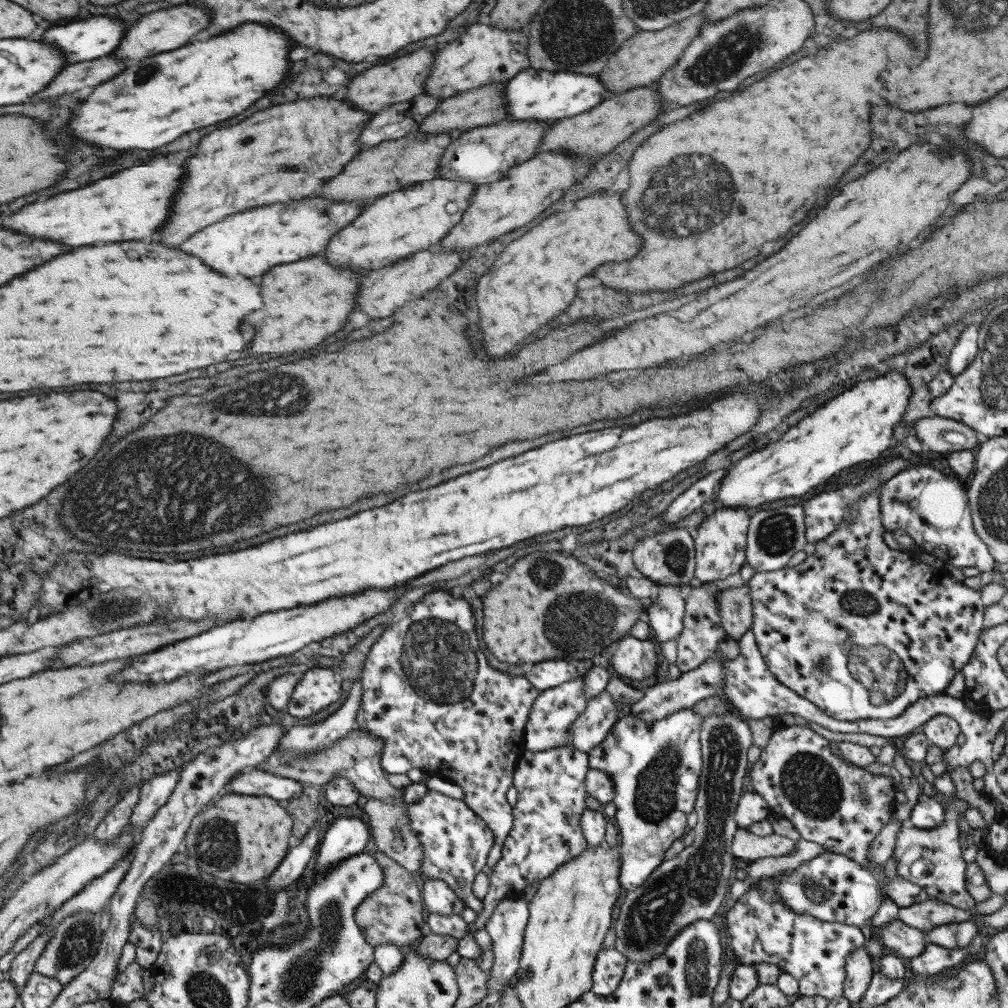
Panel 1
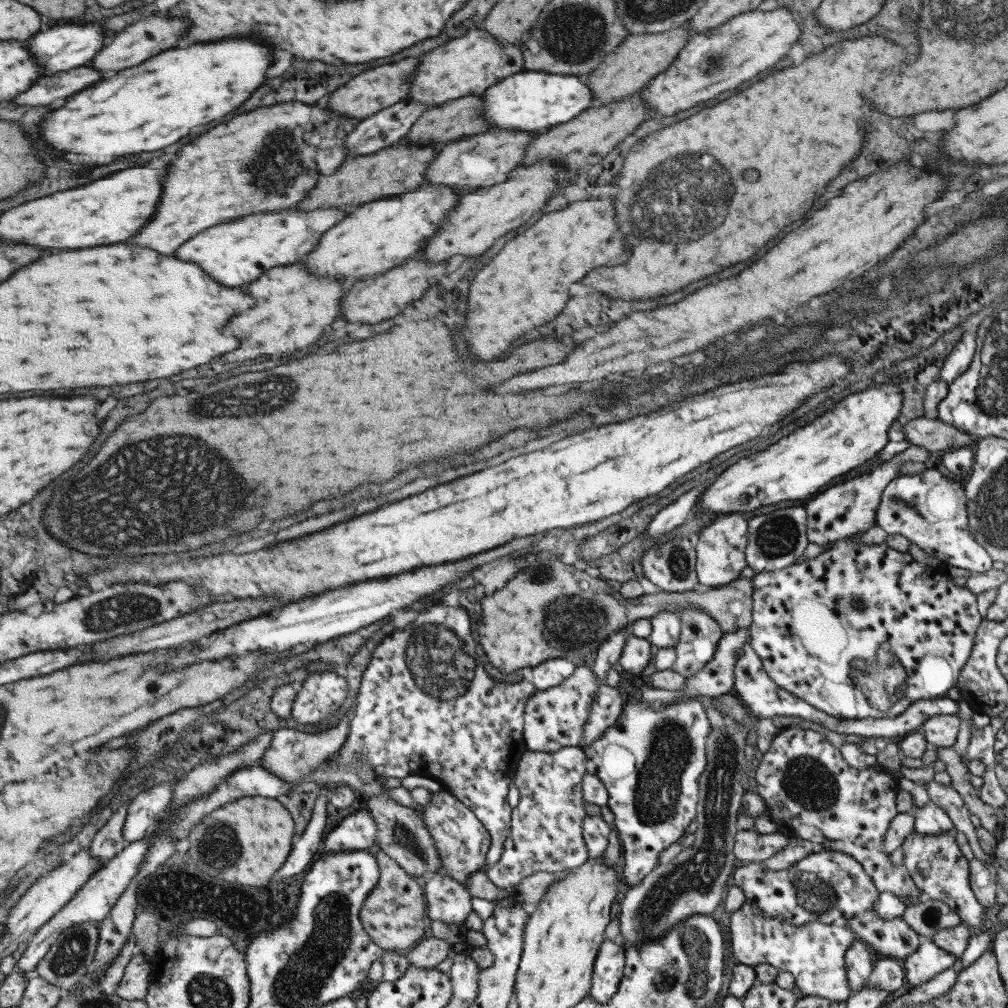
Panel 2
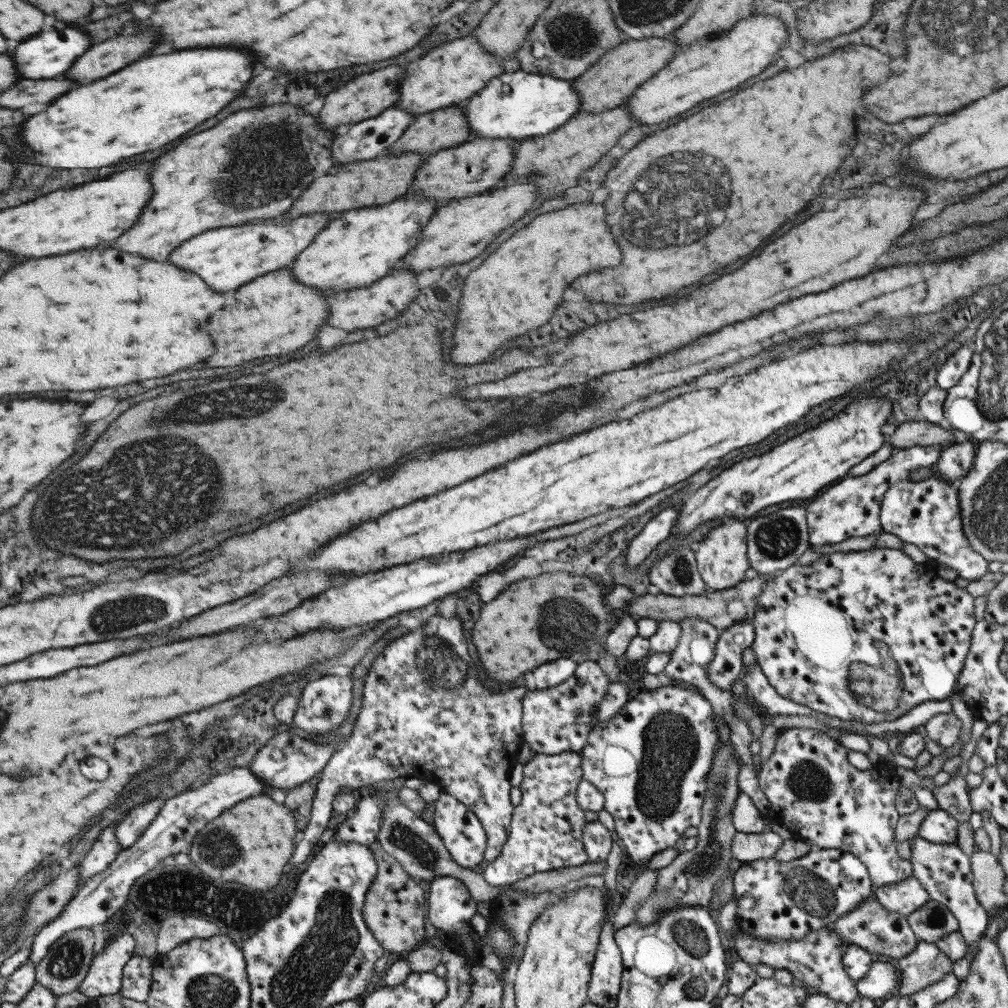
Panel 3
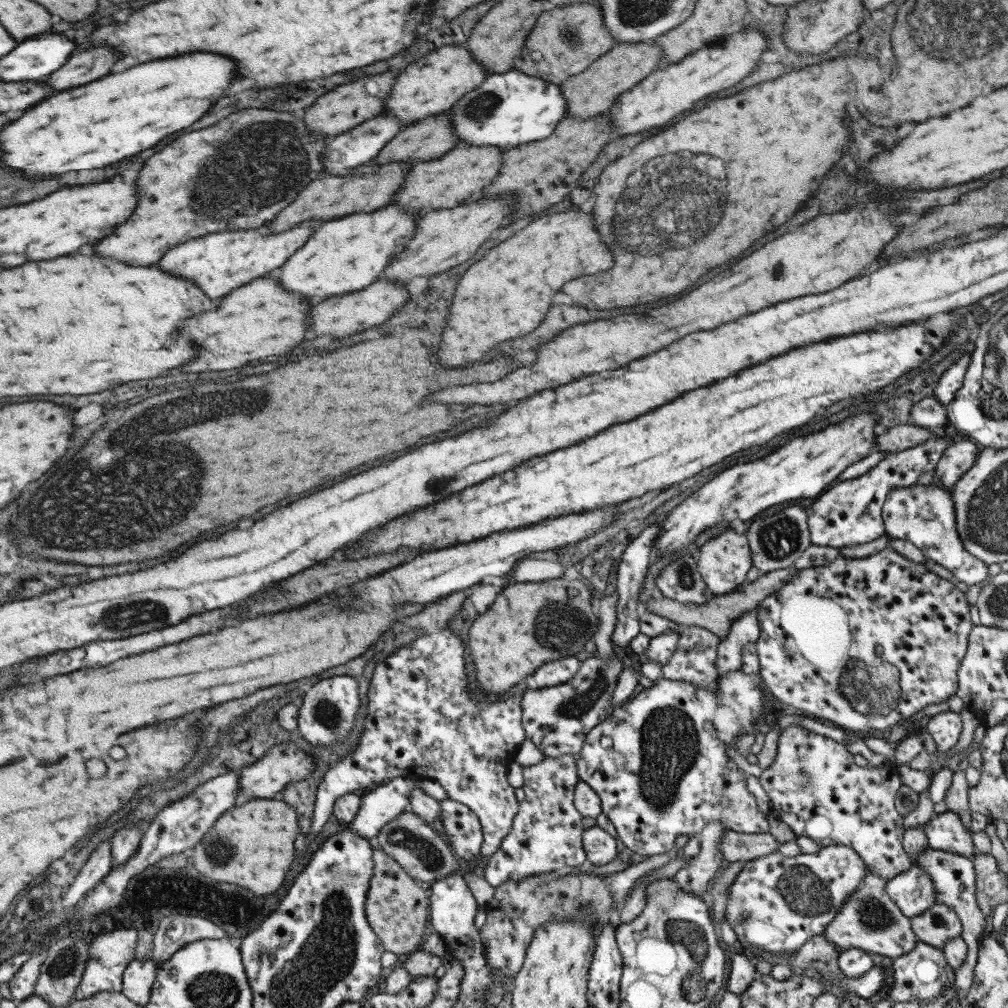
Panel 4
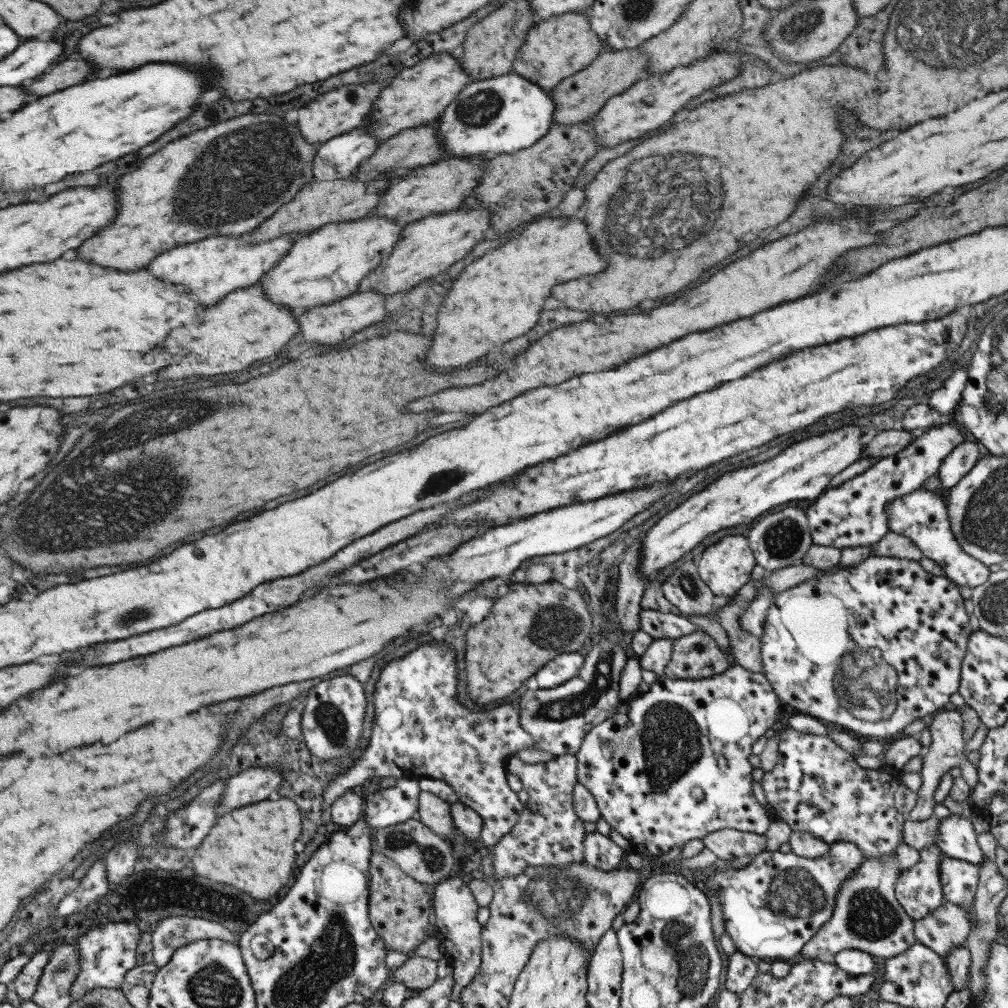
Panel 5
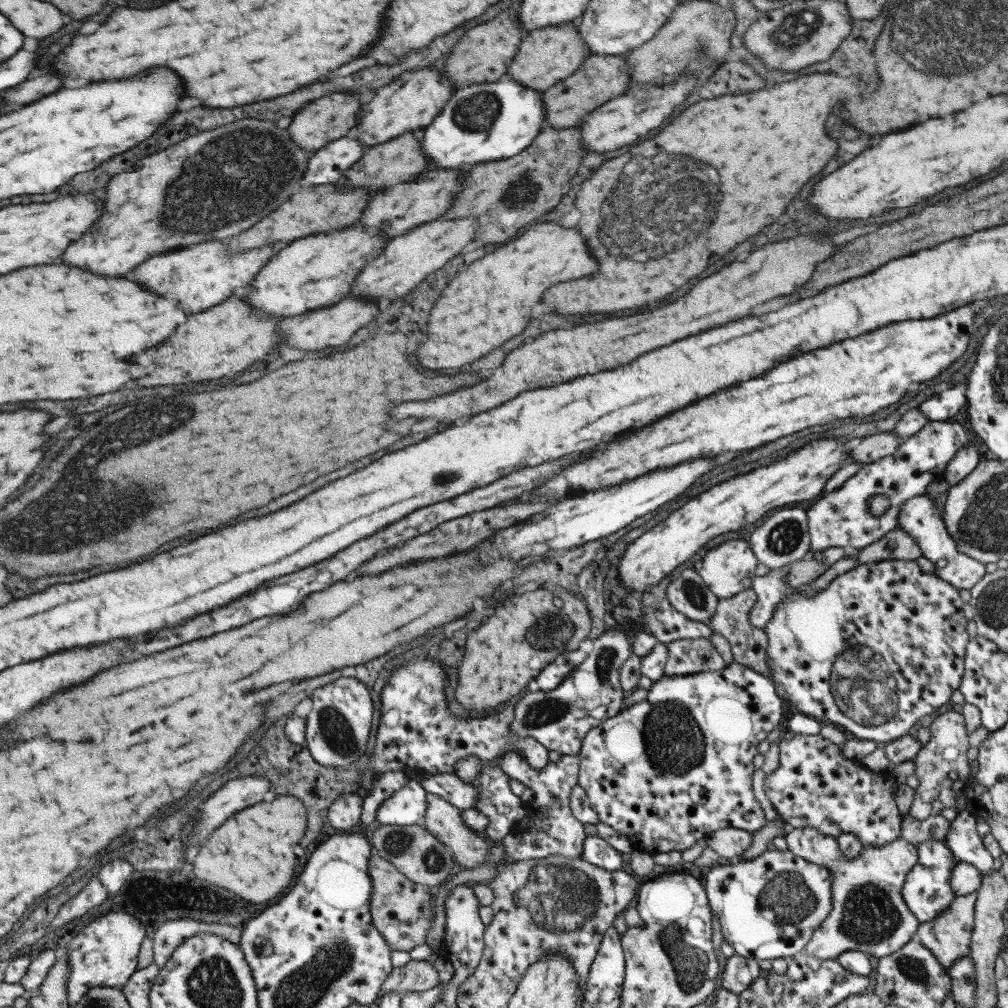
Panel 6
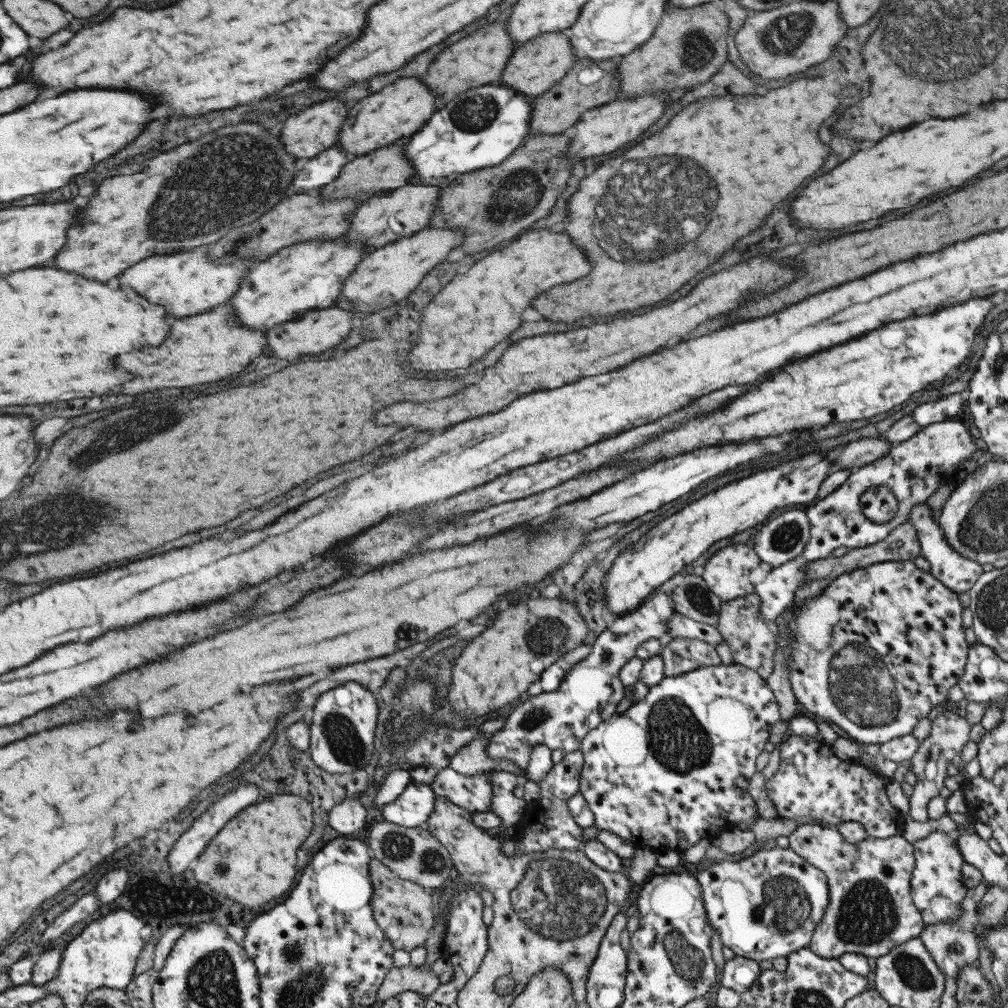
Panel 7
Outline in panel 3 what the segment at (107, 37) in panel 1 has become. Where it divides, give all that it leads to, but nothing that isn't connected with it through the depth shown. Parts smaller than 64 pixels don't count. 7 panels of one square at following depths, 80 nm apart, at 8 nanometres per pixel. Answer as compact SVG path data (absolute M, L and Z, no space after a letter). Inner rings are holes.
M65 28L61 32L43 32L27 42L23 42L17 50L15 50L15 58L19 58L19 70L23 70L23 74L27 74L27 78L55 78L63 72L67 72L79 56L83 56L87 50L93 48L91 42L91 34L81 32L77 28Z

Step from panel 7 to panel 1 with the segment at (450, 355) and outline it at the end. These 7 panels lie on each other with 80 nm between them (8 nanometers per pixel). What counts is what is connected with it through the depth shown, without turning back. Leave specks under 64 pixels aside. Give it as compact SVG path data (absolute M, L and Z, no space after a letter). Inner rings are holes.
M601 190L580 198L567 212L547 216L547 220L513 240L495 260L493 268L479 278L475 300L487 354L501 356L513 350L515 344L563 312L577 292L577 280L587 276L595 266L627 260L637 254L641 238L629 230L619 196L619 190L611 194Z

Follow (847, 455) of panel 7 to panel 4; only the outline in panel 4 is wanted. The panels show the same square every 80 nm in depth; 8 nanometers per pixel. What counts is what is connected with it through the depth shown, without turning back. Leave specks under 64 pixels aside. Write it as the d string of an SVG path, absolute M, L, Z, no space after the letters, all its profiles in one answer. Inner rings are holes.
M897 425L889 428L885 433L876 436L876 446L885 454L896 453L900 450L923 444L924 440L929 440L932 435L937 435L939 432L932 434L925 427L912 425Z

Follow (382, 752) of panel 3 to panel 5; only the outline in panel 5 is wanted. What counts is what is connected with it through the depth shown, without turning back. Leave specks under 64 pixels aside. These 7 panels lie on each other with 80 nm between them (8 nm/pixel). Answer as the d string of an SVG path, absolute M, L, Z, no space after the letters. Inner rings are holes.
M427 642L417 645L402 657L391 659L381 668L371 693L373 724L367 741L367 747L361 757L347 770L336 774L322 792L322 807L326 811L330 804L343 793L350 792L353 786L363 784L367 778L379 780L394 776L419 781L421 778L442 780L456 794L459 803L473 810L482 820L481 844L489 851L499 839L507 834L519 818L522 803L507 786L507 758L522 748L534 746L534 740L519 724L519 705L517 700L499 705L491 710L470 711L457 699L457 668L455 668L455 648L451 643Z

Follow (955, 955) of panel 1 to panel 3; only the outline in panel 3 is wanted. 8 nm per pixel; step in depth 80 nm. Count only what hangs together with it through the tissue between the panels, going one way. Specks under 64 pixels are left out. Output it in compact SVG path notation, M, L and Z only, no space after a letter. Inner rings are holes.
M918 941L915 948L898 959L899 997L913 994L918 990L942 979L952 969L952 962L935 943Z

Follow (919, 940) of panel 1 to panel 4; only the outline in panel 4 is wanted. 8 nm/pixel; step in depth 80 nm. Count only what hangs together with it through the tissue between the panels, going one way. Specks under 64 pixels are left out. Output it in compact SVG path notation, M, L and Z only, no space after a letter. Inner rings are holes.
M866 870L857 890L849 895L821 934L835 950L859 949L893 959L907 954L915 946L917 940L910 927L910 918L903 916L884 893L887 881L873 871Z

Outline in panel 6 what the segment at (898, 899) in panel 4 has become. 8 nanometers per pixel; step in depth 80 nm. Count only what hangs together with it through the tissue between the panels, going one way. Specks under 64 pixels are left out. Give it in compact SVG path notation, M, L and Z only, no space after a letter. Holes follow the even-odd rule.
M939 839L935 841L923 841L916 846L917 862L909 869L906 874L905 880L902 884L902 899L905 901L907 908L911 911L911 914L918 920L918 922L927 922L934 919L937 914L945 910L950 902L957 897L951 890L950 882L950 868L956 865L956 860L952 855L949 848L946 847L946 843Z

